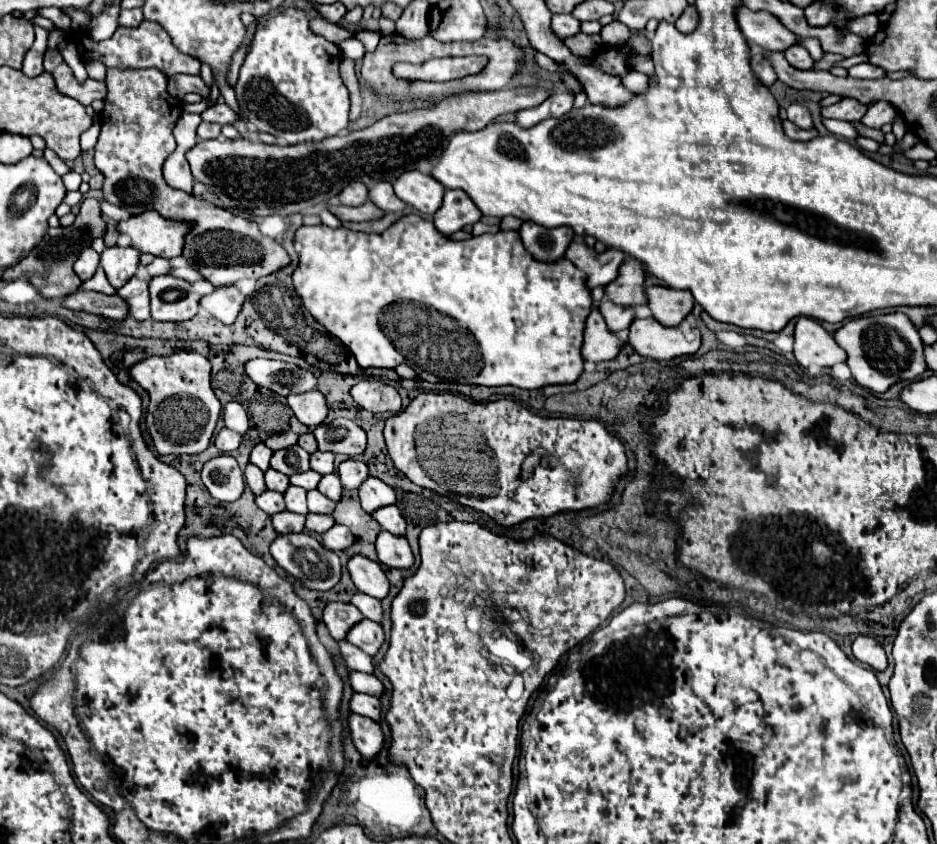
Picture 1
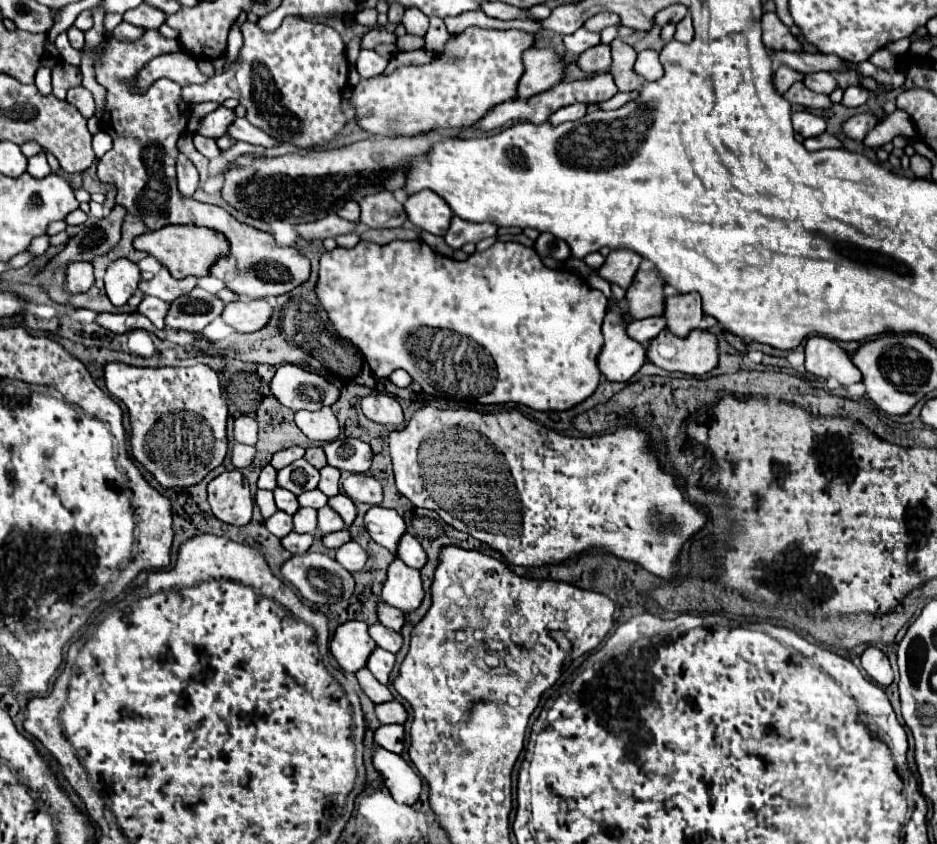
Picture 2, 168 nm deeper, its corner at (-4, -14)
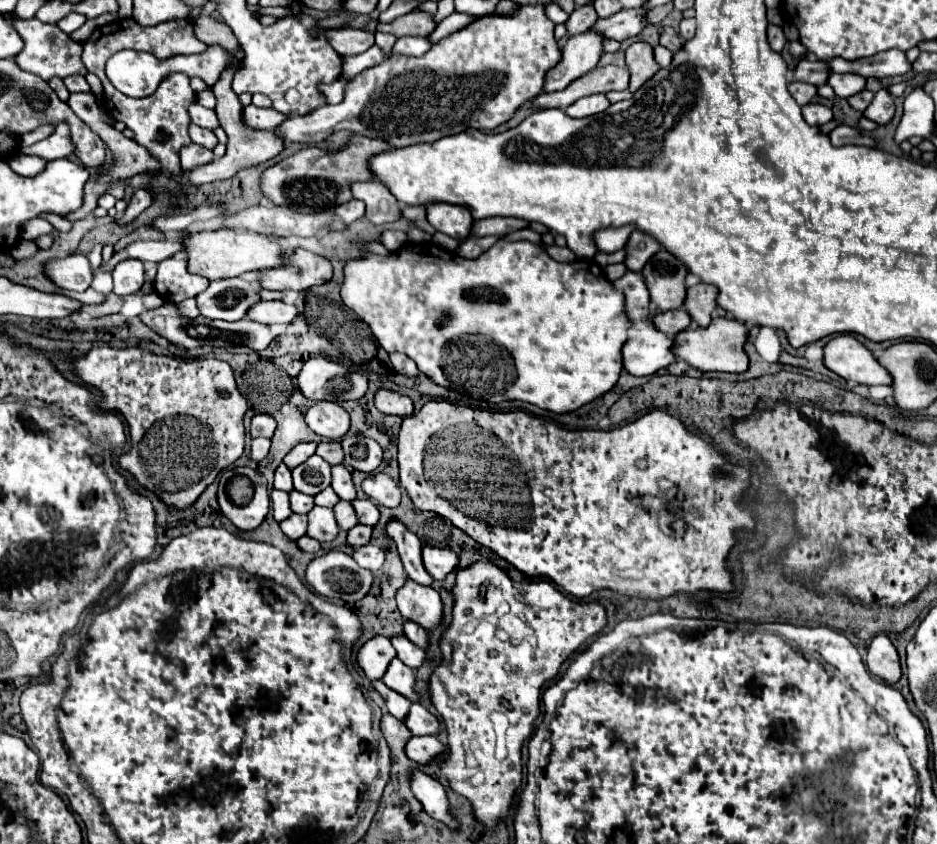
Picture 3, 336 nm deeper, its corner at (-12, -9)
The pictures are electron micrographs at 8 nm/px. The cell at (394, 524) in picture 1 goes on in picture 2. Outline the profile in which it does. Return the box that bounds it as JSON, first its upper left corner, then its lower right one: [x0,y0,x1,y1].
[398,534,426,570]

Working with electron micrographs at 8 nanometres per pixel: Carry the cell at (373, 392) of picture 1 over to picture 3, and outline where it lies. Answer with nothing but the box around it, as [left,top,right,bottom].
[374,389,414,417]

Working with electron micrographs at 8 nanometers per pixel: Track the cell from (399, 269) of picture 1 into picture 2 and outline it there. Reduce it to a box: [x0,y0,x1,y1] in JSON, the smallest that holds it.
[316,240,608,412]

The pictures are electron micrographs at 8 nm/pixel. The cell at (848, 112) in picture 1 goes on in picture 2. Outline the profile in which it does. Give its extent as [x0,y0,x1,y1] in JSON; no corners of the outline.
[844,112,874,140]

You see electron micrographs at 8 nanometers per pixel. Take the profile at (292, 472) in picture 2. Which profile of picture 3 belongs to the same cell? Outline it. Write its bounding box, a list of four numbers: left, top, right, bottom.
[292,455,332,495]

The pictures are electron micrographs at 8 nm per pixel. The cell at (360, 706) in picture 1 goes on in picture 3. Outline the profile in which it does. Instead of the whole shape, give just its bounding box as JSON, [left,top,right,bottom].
[406,735,444,763]

